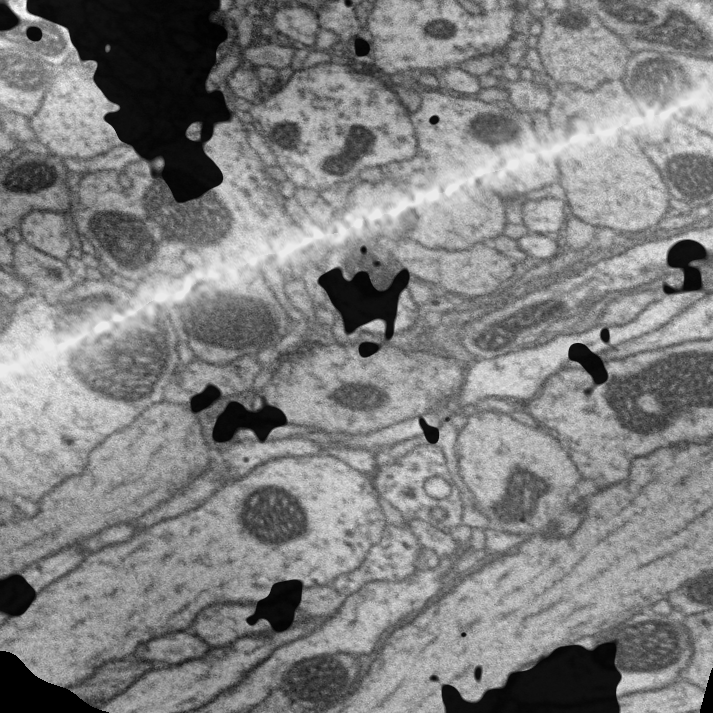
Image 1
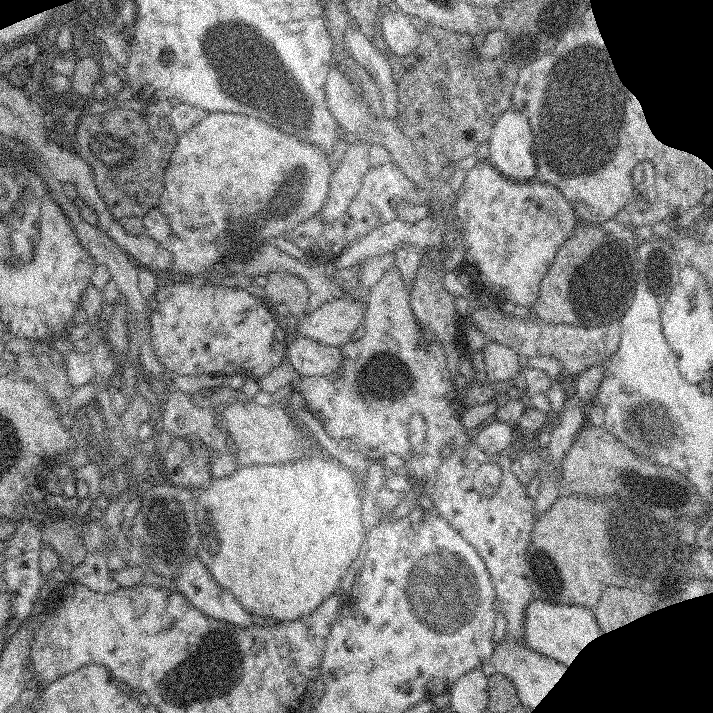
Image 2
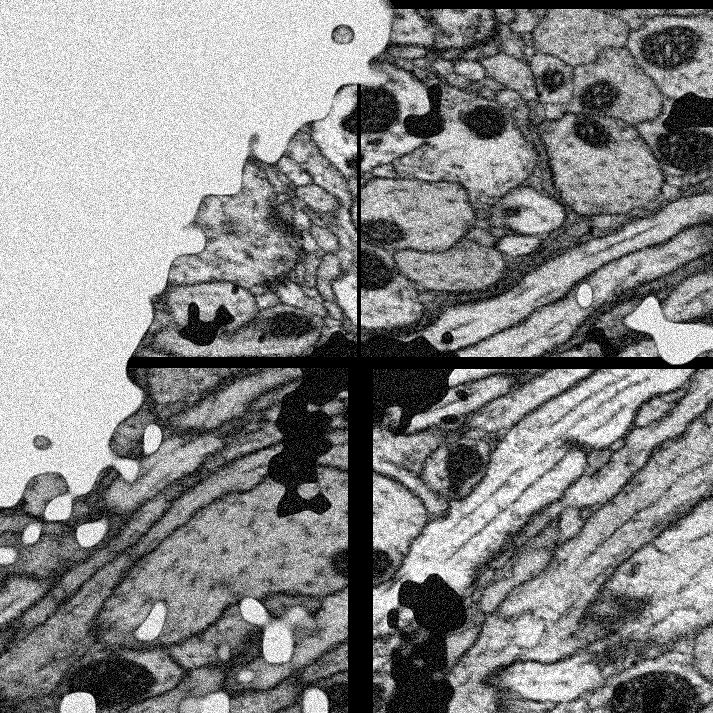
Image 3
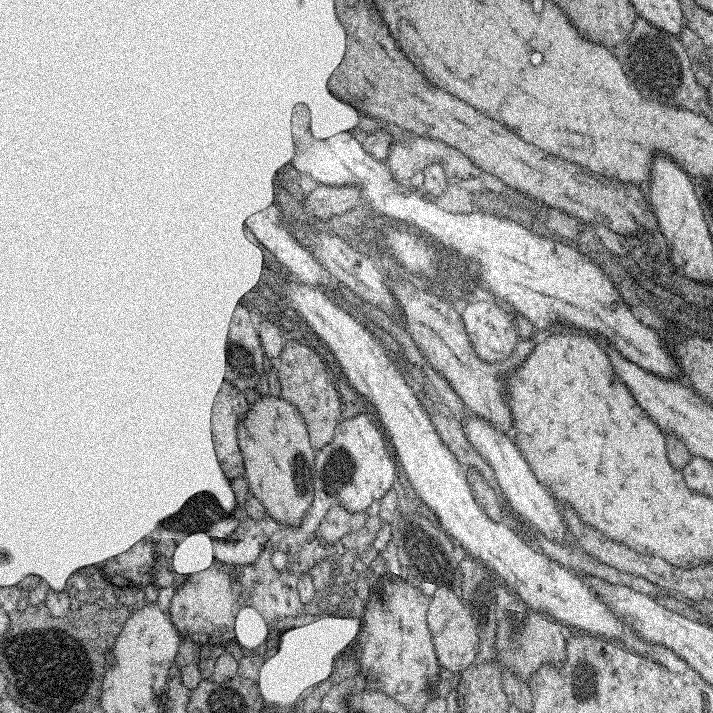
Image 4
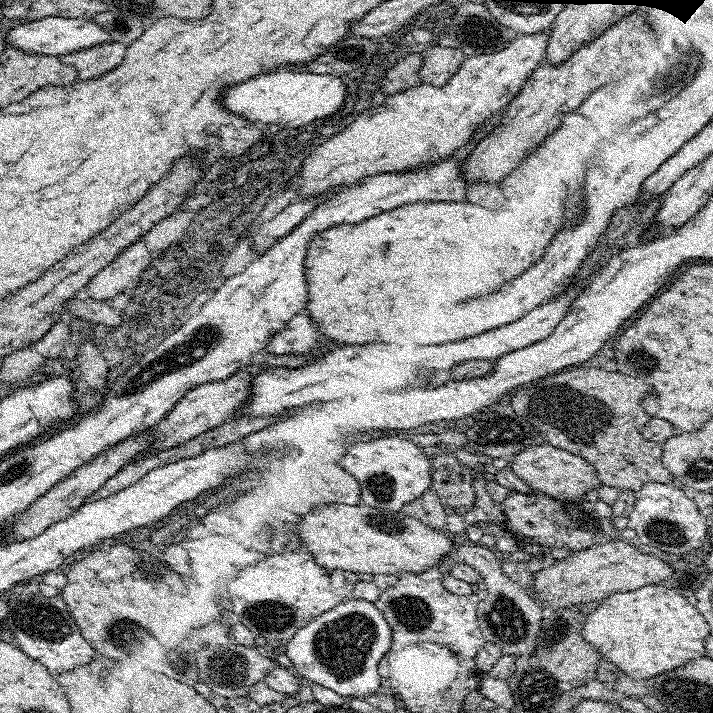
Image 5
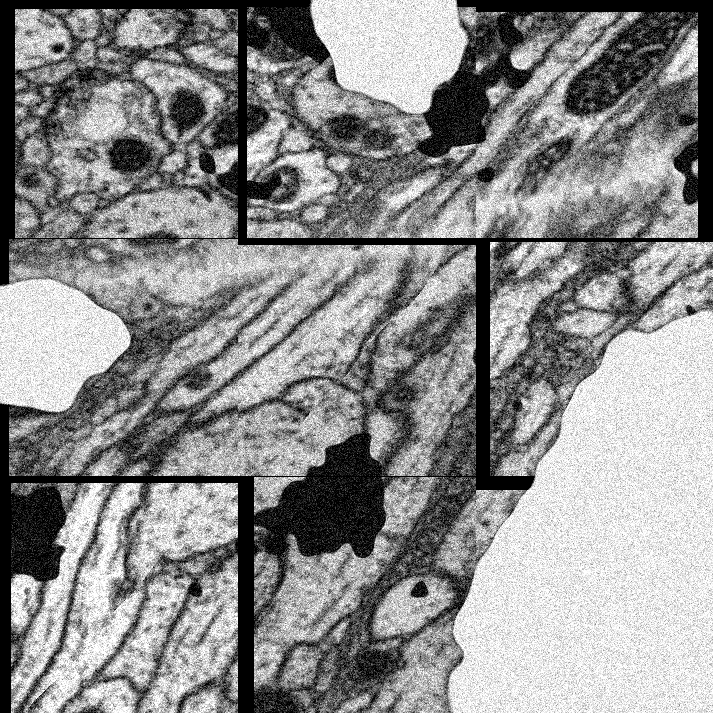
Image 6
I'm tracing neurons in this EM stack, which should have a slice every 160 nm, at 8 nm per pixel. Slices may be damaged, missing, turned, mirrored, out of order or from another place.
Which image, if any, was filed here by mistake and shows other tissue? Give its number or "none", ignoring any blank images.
2

